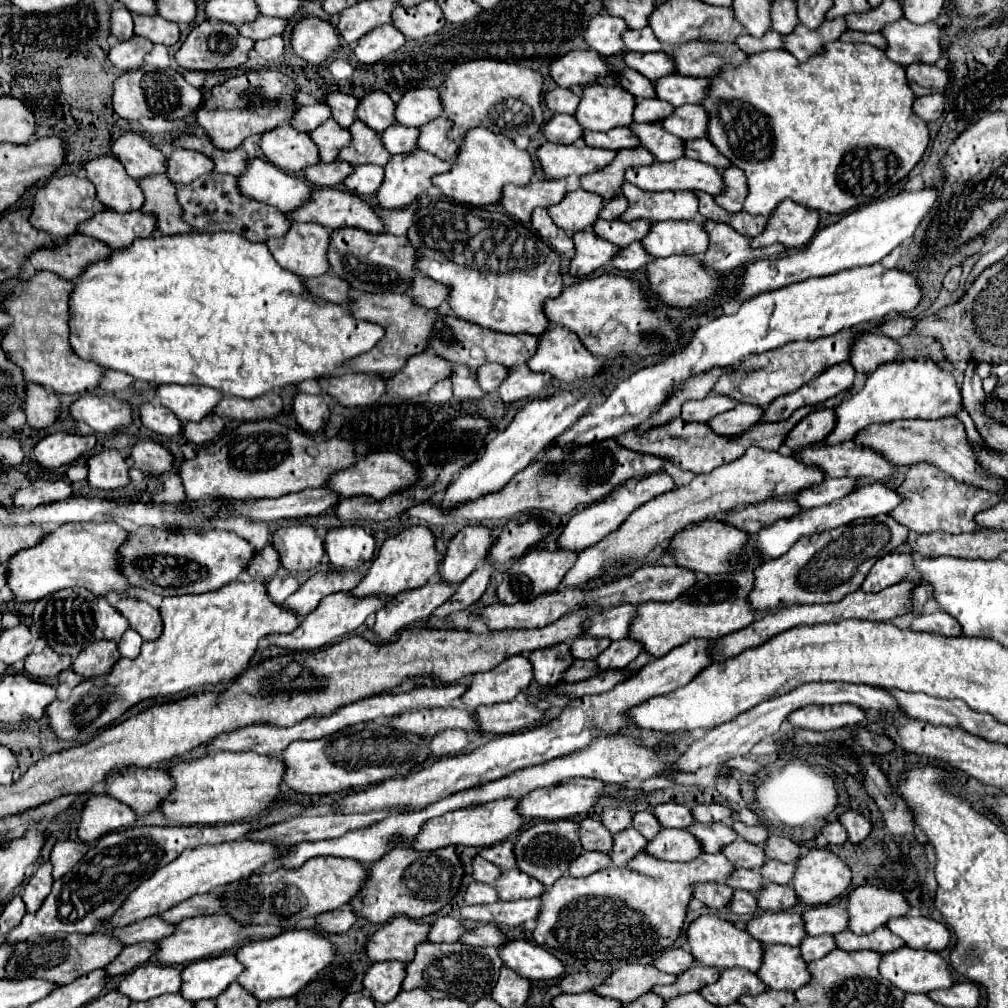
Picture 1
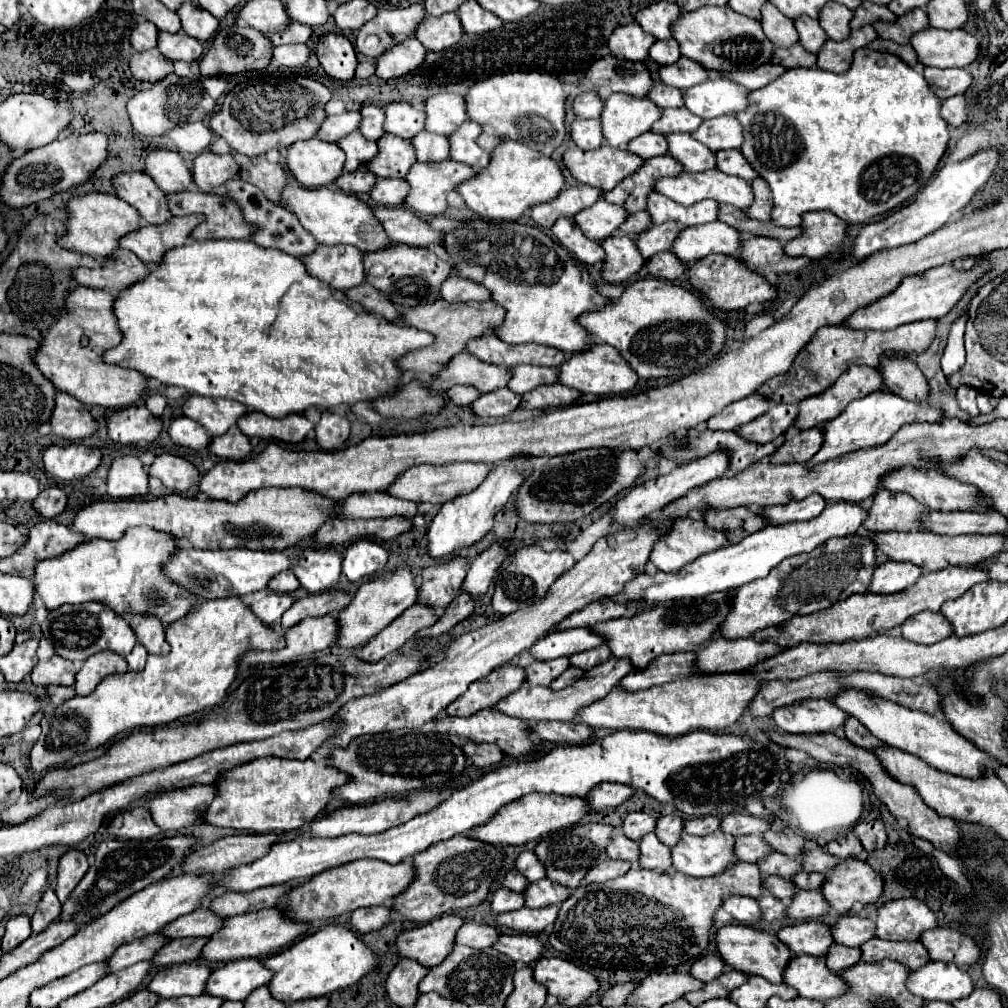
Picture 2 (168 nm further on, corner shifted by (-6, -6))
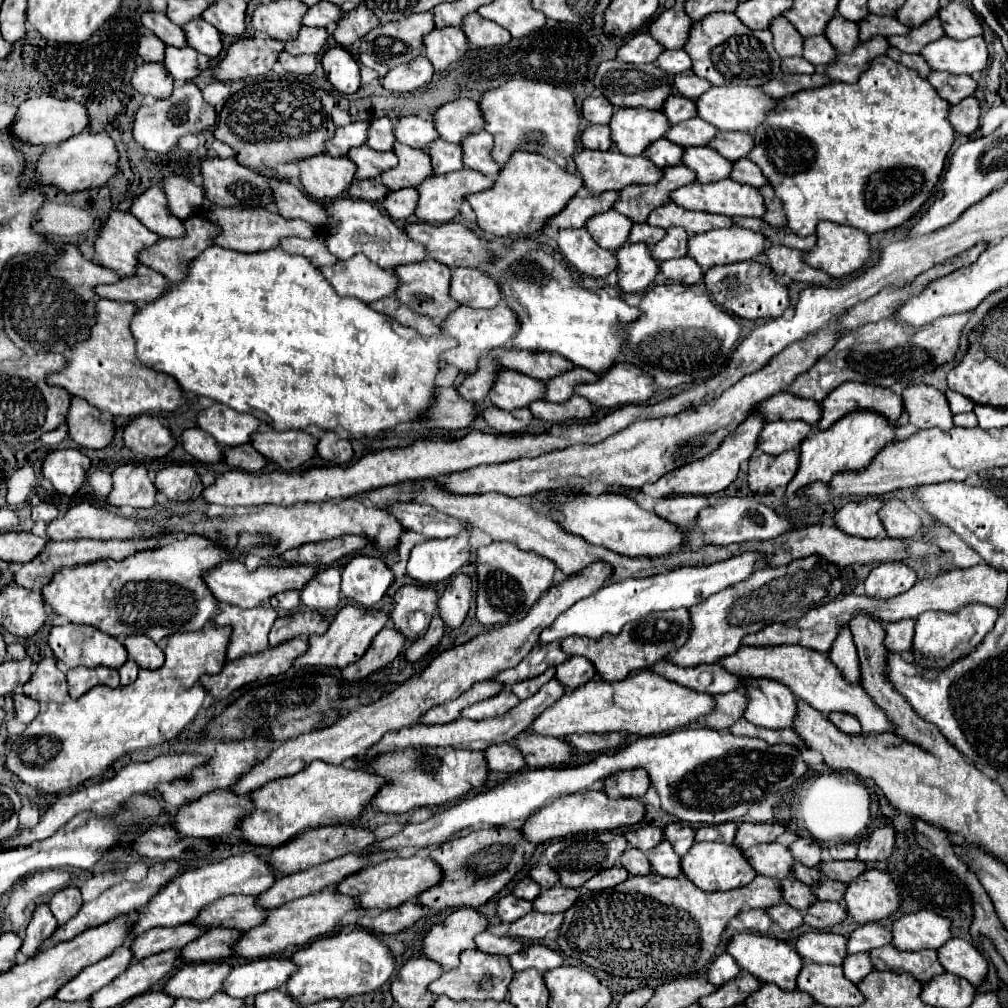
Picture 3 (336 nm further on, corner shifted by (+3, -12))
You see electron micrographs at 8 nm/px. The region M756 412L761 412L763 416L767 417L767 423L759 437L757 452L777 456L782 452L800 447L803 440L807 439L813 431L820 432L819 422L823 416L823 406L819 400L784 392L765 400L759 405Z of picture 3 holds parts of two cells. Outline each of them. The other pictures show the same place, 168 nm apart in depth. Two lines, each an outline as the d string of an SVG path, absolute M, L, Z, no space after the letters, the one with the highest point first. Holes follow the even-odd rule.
M784 392L772 396L760 404L756 412L761 412L767 421L803 421L814 432L820 432L819 422L823 416L821 401L795 396L791 392Z
M800 420L767 421L759 437L757 452L777 456L795 450L812 432L809 424Z

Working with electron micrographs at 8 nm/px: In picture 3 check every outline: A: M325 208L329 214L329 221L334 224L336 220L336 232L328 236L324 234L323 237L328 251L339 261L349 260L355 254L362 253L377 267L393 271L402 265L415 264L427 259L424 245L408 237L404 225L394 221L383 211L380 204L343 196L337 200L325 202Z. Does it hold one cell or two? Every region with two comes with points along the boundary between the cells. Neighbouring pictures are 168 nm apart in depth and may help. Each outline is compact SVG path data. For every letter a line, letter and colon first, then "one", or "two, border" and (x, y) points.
A: one

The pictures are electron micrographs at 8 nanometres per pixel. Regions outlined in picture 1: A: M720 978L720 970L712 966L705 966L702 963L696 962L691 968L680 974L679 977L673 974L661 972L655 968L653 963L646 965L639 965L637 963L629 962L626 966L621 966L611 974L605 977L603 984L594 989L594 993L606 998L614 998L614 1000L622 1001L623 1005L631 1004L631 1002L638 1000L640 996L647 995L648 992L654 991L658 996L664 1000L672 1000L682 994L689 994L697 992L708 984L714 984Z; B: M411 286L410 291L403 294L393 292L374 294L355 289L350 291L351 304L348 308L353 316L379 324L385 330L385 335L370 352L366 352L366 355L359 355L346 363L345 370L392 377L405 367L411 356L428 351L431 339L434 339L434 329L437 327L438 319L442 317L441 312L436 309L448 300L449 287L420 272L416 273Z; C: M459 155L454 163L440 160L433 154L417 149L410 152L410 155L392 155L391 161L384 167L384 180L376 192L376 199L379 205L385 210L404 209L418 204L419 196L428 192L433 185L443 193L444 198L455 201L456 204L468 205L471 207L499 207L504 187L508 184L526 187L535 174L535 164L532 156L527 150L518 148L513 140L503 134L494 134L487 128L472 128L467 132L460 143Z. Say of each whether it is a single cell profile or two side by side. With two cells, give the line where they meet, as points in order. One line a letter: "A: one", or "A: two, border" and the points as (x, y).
A: two, border (678, 977), (672, 983), (658, 984), (653, 990)
B: two, border (405, 293), (415, 302), (427, 308), (435, 309)
C: two, border (452, 163), (448, 171), (438, 173), (431, 180), (434, 184)

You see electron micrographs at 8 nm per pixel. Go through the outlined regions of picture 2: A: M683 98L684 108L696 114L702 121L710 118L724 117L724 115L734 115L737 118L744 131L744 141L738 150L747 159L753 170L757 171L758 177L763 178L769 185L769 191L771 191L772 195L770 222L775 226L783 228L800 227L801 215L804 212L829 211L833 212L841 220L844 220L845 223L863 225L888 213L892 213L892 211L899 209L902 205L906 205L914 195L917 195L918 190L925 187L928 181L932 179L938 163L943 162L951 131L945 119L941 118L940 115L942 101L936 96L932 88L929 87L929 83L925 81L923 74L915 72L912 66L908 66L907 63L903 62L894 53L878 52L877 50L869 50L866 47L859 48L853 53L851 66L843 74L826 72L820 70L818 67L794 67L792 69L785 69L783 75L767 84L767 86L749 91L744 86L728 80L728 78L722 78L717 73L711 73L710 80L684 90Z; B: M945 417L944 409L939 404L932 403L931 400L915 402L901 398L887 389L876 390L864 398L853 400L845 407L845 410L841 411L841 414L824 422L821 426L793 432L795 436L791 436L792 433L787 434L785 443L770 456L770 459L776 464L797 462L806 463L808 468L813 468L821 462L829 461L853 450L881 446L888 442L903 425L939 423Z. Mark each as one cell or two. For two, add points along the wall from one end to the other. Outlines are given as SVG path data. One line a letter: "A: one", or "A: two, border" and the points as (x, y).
A: two, border (749, 91), (747, 94), (747, 105), (739, 112), (733, 114)
B: two, border (822, 426), (823, 440), (821, 445), (815, 455), (806, 463)

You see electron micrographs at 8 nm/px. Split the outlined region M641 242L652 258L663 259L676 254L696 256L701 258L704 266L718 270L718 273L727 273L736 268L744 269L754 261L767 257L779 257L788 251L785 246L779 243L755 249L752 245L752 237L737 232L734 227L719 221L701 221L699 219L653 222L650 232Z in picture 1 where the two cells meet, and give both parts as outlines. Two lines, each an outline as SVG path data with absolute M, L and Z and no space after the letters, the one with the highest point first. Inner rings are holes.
M656 221L641 240L652 258L663 259L676 254L701 258L709 248L710 236L703 221Z
M703 220L703 223L705 231L709 233L710 243L701 261L707 268L718 270L718 273L727 273L736 268L744 269L754 261L779 257L788 251L779 243L755 249L752 245L752 237L737 232L728 224L712 220Z

